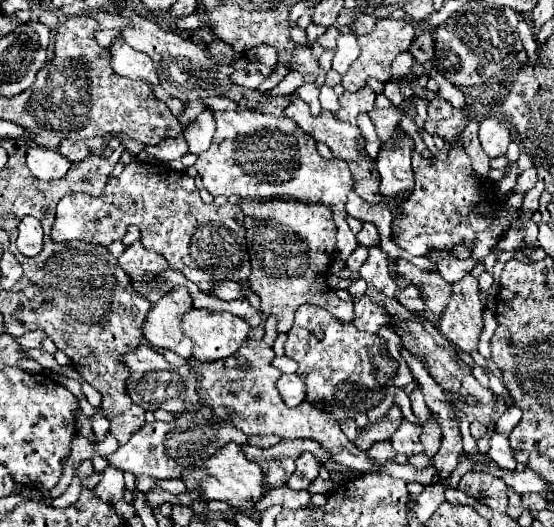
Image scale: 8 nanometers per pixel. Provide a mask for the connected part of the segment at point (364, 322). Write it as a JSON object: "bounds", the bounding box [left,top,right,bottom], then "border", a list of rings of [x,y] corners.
{"bounds":[352,296,394,334],"border":[[[362,296],[360,300],[354,302],[354,314],[356,316],[354,316],[352,324],[360,330],[378,334],[378,328],[382,328],[382,326],[394,328],[392,320],[390,320],[390,314],[384,310],[384,306],[374,304],[368,296]]]}

